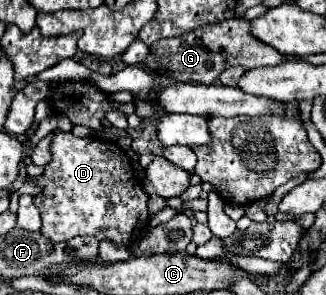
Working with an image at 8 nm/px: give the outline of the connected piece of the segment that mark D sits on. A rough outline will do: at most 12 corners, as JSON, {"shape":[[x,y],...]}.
{"shape":[[56,132],[28,178],[42,234],[132,246],[150,214],[126,152]]}

